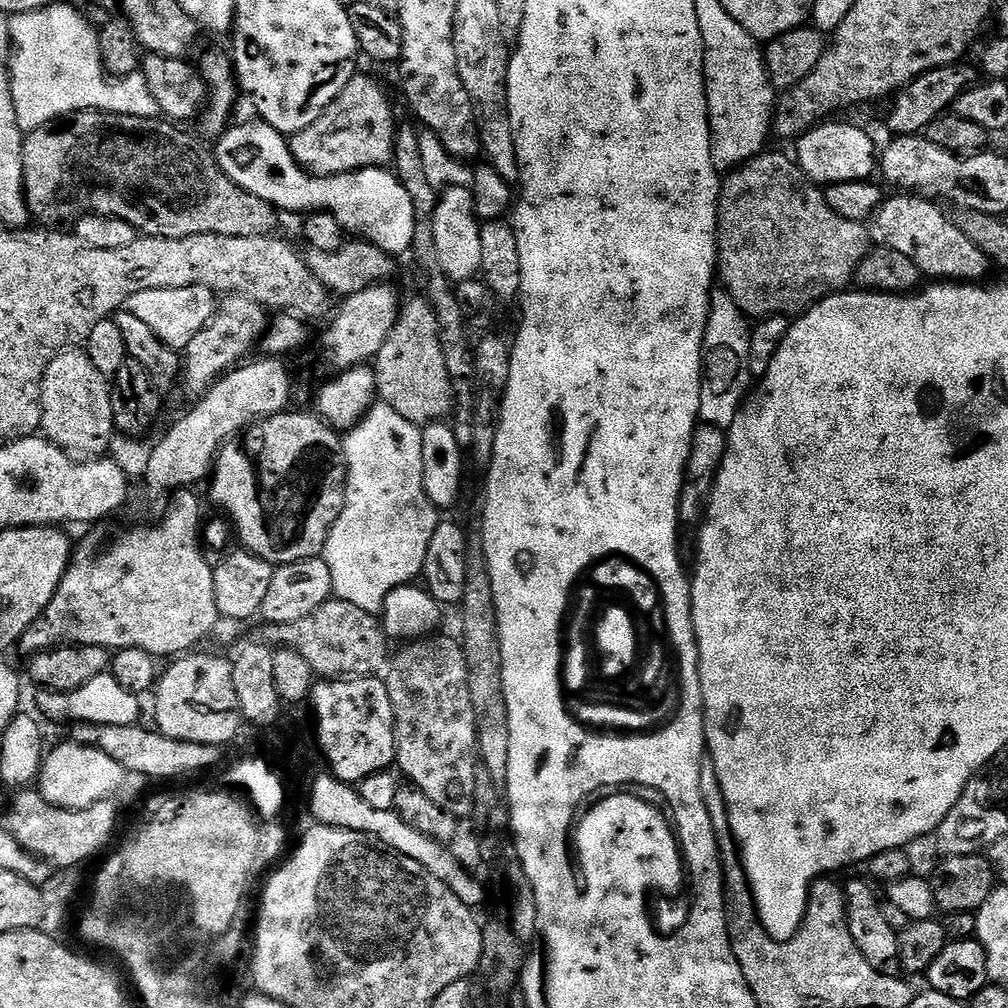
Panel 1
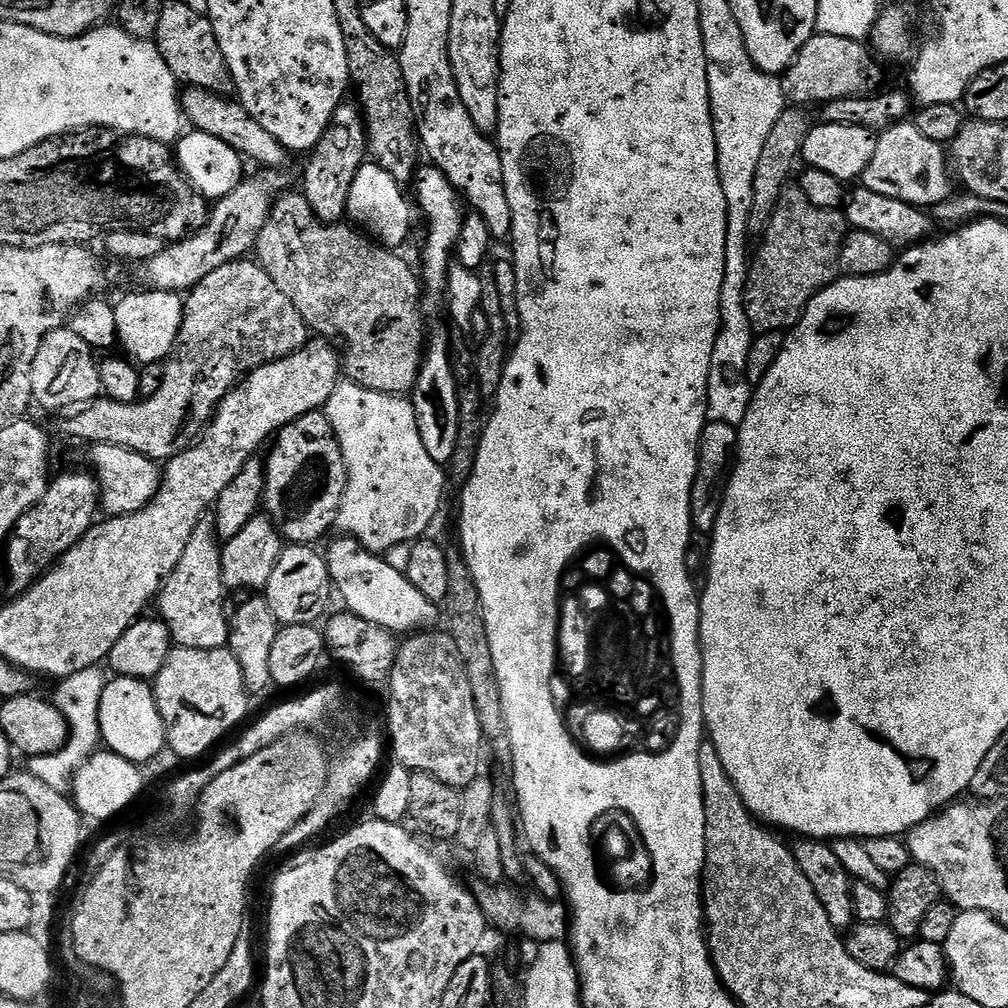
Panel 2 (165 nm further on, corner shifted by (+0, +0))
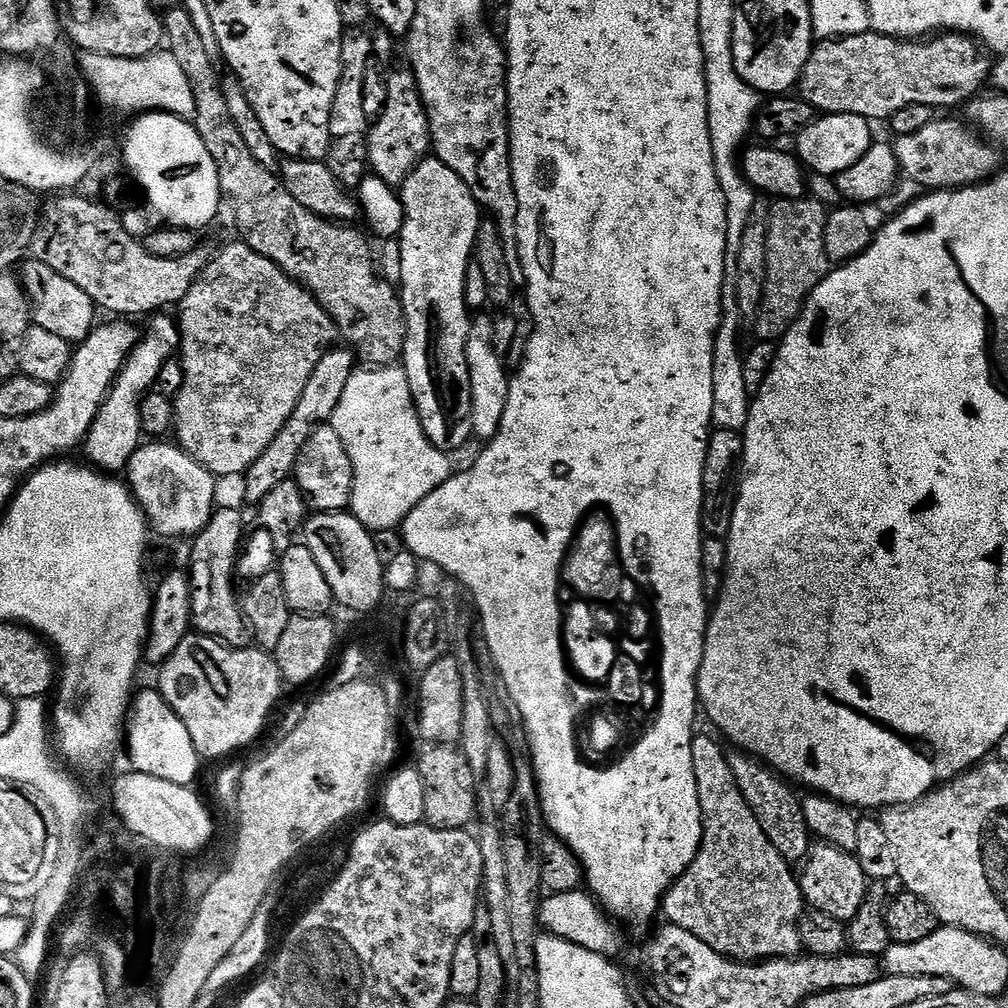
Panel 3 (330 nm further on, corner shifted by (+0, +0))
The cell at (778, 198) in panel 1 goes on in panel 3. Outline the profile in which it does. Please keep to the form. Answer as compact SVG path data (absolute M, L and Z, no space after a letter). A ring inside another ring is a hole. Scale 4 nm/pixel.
M813 198L777 199L768 213L766 242L766 282L760 311L755 317L756 337L760 342L776 342L790 330L800 316L804 301L827 278L830 261L826 254L826 222L829 209Z

